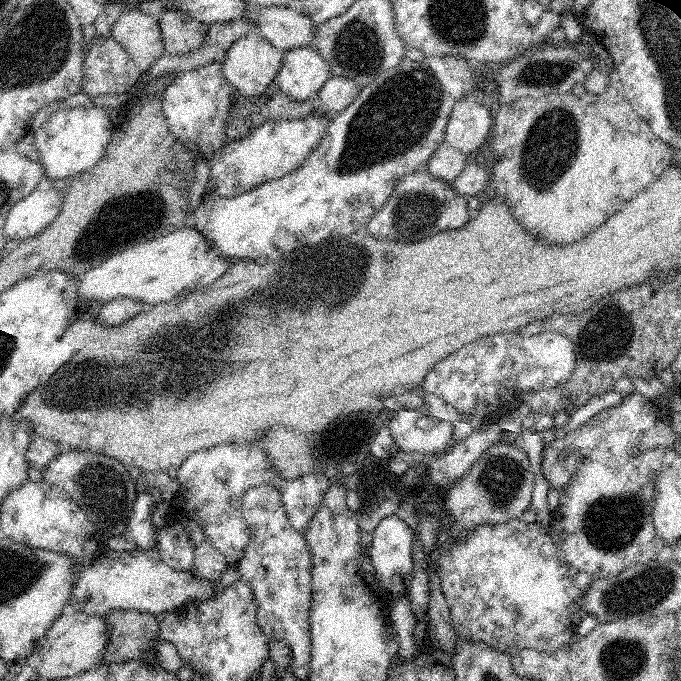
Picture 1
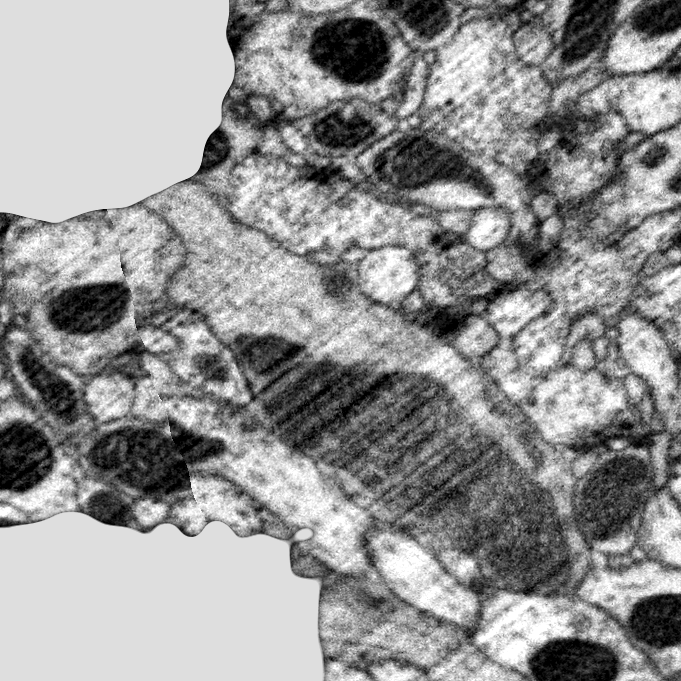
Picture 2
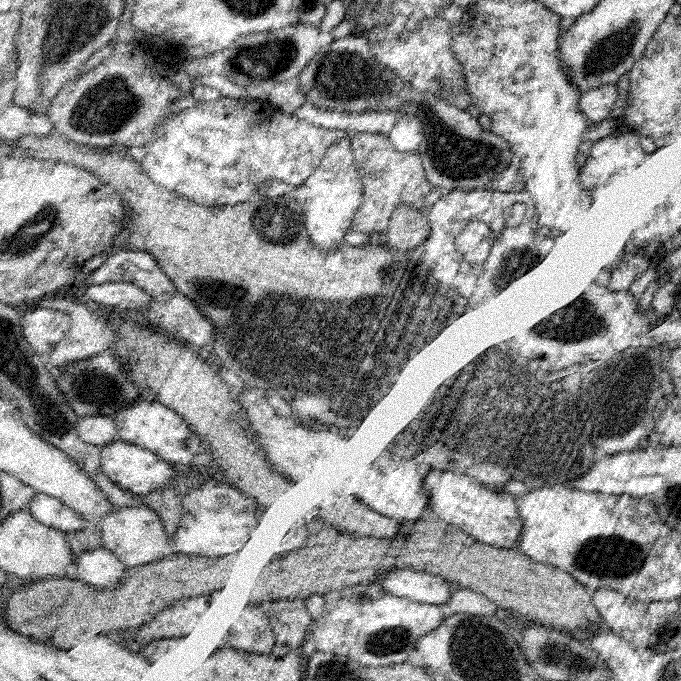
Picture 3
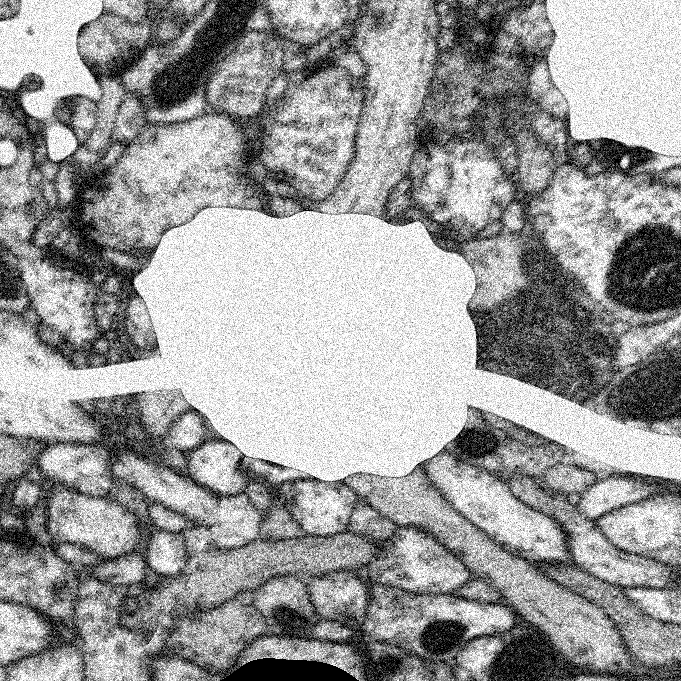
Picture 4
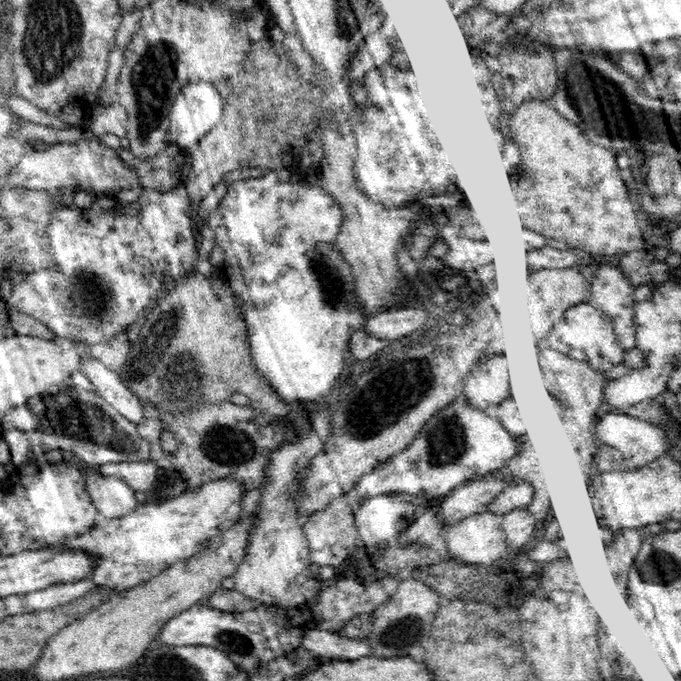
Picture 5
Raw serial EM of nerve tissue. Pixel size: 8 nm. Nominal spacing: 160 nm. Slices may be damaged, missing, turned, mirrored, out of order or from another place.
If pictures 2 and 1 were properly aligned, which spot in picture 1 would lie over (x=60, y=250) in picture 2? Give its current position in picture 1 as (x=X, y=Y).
(x=613, y=169)

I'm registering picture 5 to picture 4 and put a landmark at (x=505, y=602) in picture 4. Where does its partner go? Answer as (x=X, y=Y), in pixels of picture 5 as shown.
(x=189, y=613)

